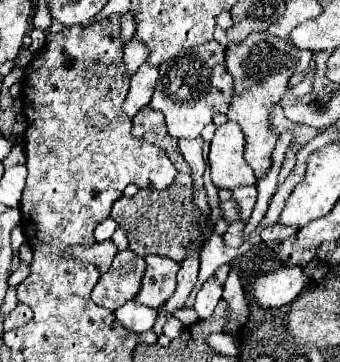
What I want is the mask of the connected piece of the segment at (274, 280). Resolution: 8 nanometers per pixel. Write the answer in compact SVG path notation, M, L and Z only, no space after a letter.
M283 267L269 275L259 275L249 285L249 297L261 307L281 307L291 303L309 283L301 267Z

